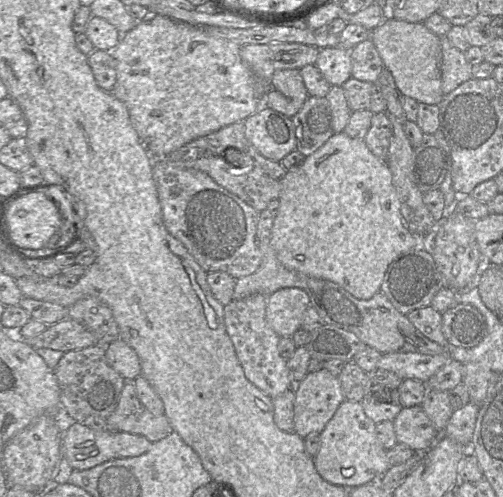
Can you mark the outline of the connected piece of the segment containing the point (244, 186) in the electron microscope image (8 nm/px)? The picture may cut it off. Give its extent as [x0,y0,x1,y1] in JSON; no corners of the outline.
[167,122,286,212]

